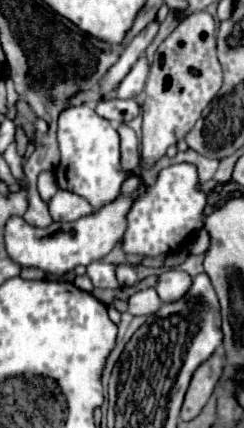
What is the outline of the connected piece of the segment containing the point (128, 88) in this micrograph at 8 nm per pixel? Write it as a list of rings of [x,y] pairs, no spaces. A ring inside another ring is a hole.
[[[142,57],[136,61],[136,65],[130,69],[130,73],[120,81],[116,95],[118,97],[138,97],[144,89],[148,77],[148,61]]]

